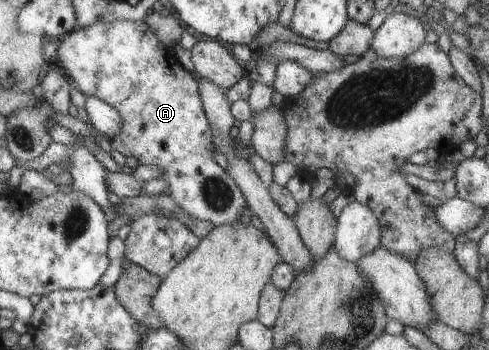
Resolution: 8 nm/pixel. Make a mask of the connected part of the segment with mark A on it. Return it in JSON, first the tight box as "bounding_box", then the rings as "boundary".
{"bounding_box":[49,21,247,226],"boundary":[[[96,21],[90,27],[70,31],[66,37],[52,44],[49,56],[56,63],[62,63],[63,71],[80,92],[104,101],[122,115],[124,125],[116,137],[111,137],[113,150],[127,159],[138,159],[141,165],[160,167],[164,171],[161,179],[168,185],[168,193],[190,217],[214,226],[230,225],[241,219],[247,202],[238,185],[212,157],[216,147],[200,100],[198,83],[192,73],[177,61],[174,53],[162,45],[158,35],[150,31],[145,21]]]}

